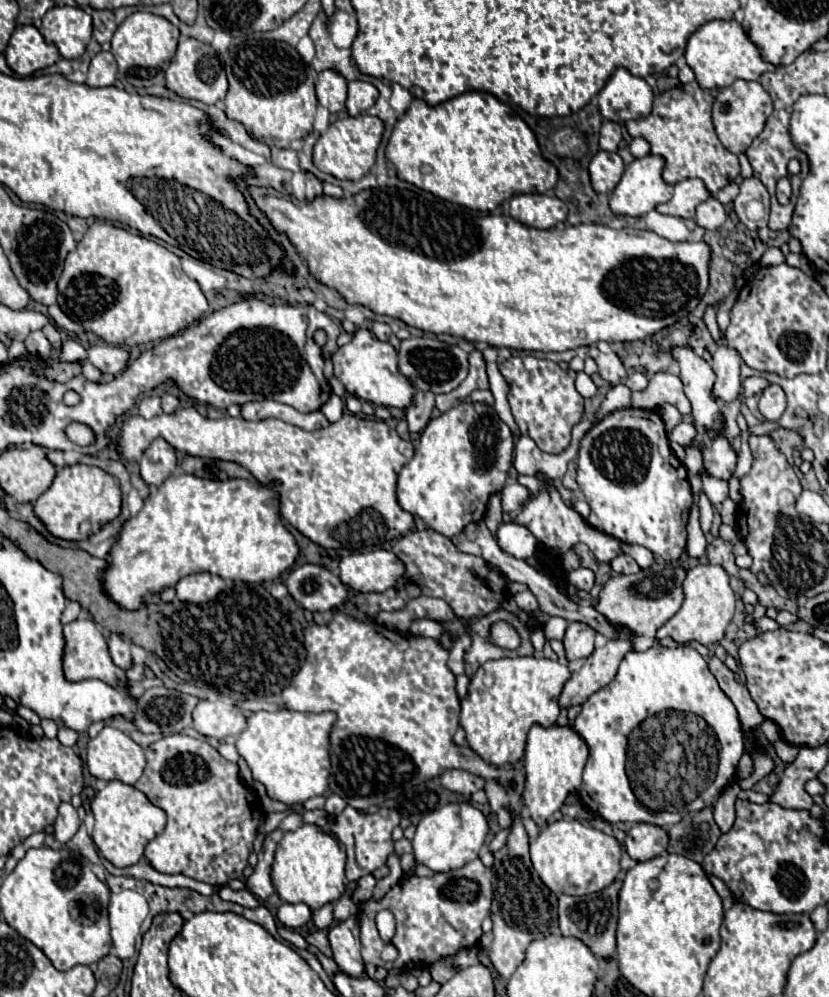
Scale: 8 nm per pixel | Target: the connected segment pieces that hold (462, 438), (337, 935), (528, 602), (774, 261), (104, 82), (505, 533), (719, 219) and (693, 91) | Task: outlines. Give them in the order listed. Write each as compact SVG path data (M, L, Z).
M460 403L452 407L452 415L448 409L436 419L430 419L426 429L422 431L414 459L408 465L404 465L404 469L398 475L398 503L414 517L420 517L426 523L426 527L446 537L458 535L468 525L468 517L470 523L480 521L484 517L490 495L502 491L502 487L506 485L508 471L512 467L512 451L514 451L512 431L498 417L492 405Z
M348 917L328 929L328 941L334 953L334 961L342 973L352 977L364 975L364 961L360 957L360 925L358 917Z
M529 589L517 593L513 598L518 607L524 611L533 611L539 607L536 597L532 595L532 592Z
M770 247L770 249L766 249L766 253L764 253L762 259L760 259L760 265L762 265L762 267L780 265L780 263L784 263L784 255L782 255L782 251L780 251L778 247Z
M100 51L92 61L90 61L90 71L88 71L88 85L90 87L108 87L114 85L116 81L116 59L108 51Z
M514 521L502 523L496 539L504 551L508 551L510 555L516 555L518 559L528 559L530 555L536 553L536 547L538 547L536 537L524 525L518 525Z
M714 197L700 203L700 207L696 209L696 223L704 229L720 229L724 221L726 221L724 205Z
M698 81L678 85L656 95L654 109L648 117L626 123L630 137L644 137L652 147L650 153L662 155L666 159L662 177L668 185L674 185L690 177L698 177L716 195L722 187L726 187L738 177L738 157L720 143L712 125L712 103L716 99L716 93L718 91L714 89L702 89Z

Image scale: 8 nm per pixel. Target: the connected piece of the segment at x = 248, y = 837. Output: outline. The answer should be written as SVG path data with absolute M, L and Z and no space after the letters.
M182 733L162 737L160 741L146 747L146 769L142 777L134 783L154 805L166 811L168 825L164 833L154 837L144 851L150 865L168 875L186 875L208 885L224 885L230 879L240 879L244 867L248 865L248 855L252 853L258 827L262 823L262 805L252 789L246 789L238 775L238 765L226 761L208 741L194 739Z

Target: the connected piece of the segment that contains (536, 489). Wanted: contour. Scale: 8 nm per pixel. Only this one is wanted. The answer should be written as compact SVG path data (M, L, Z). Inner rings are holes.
M518 475L518 483L522 483L524 487L528 487L528 491L532 495L538 495L540 491L544 491L548 487L548 483L542 481L540 477L526 477L526 475Z

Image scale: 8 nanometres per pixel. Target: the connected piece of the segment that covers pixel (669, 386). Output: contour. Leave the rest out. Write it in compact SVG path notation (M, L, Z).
M656 373L648 387L640 393L632 393L632 407L638 409L654 409L662 403L670 403L678 407L682 415L690 415L690 401L682 391L682 381L670 373Z

